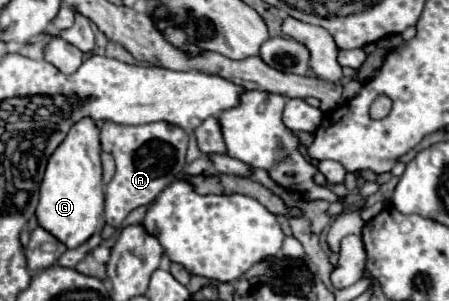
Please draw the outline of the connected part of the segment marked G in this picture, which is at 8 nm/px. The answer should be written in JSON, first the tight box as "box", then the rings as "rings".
{"box":[35,117,105,249],"rings":[[[85,117],[73,125],[65,141],[49,157],[41,181],[41,197],[35,215],[39,225],[45,231],[49,231],[53,237],[57,237],[63,245],[67,245],[67,249],[83,245],[93,233],[101,229],[105,195],[103,195],[99,155],[101,155],[99,129],[93,123],[93,119]]]}

